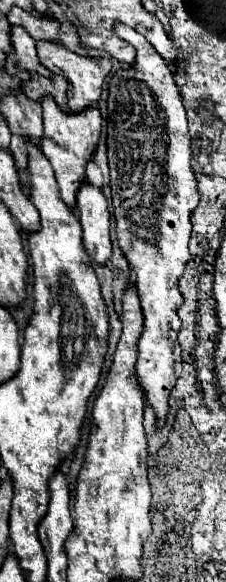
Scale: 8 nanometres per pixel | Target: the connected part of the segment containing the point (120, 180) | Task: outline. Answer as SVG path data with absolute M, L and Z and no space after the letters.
M117 24L115 26L115 32L127 40L131 46L135 46L137 50L137 60L133 66L129 68L123 68L119 70L111 82L109 82L109 114L107 114L107 156L109 156L109 168L111 168L111 194L113 194L113 214L115 214L115 224L117 224L117 244L119 248L123 250L129 266L131 266L131 274L133 274L133 282L135 282L135 290L137 290L137 296L141 300L141 310L143 310L143 316L145 316L145 328L143 328L143 334L139 338L139 360L137 360L137 384L141 390L145 390L145 400L151 404L153 412L155 412L155 426L157 428L163 428L165 422L167 422L167 414L169 414L169 392L173 390L179 374L181 374L181 346L177 342L177 334L181 330L181 320L177 316L177 310L179 306L183 304L183 296L179 292L179 278L183 274L183 268L185 264L189 262L191 254L189 254L189 236L191 236L191 222L189 222L189 216L191 212L195 210L195 206L199 204L199 194L197 194L197 180L195 180L195 174L193 174L193 168L191 168L191 138L189 138L189 130L187 130L187 116L185 116L185 108L181 104L181 94L179 94L179 88L173 80L173 72L169 70L167 62L157 54L157 50L139 34L139 32L133 32L129 26L125 24Z

